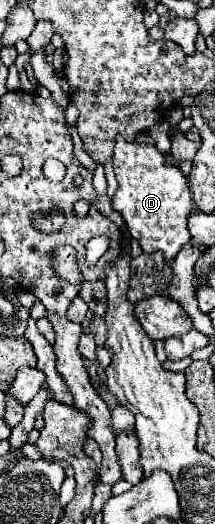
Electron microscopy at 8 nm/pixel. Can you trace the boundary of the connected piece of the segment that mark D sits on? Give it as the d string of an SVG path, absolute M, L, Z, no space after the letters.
M117 137L115 141L113 169L119 189L111 199L111 205L125 219L131 237L139 241L143 253L161 251L167 261L175 259L183 243L191 239L187 217L191 215L193 203L185 175L171 165L155 145L127 143L123 137Z

